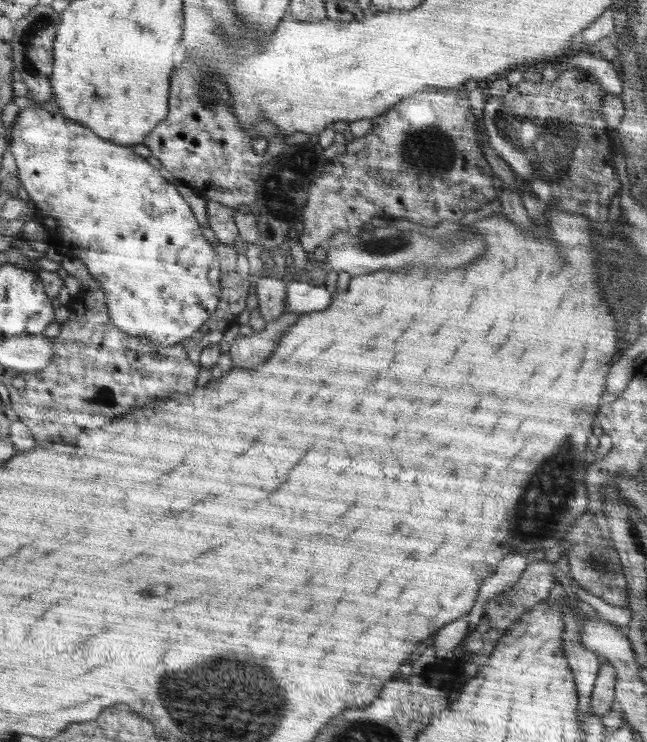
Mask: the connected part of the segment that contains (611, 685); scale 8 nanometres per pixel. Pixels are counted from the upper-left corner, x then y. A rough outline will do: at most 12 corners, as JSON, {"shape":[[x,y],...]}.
{"shape":[[601,664],[591,709],[604,716],[616,703],[615,668]]}

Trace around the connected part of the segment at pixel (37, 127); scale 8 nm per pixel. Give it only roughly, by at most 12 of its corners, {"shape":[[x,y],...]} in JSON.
{"shape":[[67,115],[12,153],[51,244],[168,348],[223,297],[161,169]]}

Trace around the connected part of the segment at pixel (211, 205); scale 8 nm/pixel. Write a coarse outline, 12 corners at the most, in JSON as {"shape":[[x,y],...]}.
{"shape":[[207,200],[207,224],[220,243],[240,242],[237,207]]}

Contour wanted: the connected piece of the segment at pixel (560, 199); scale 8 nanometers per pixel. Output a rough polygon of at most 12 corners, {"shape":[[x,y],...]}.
{"shape":[[569,64],[487,96],[488,144],[540,200],[608,218],[616,132]]}

